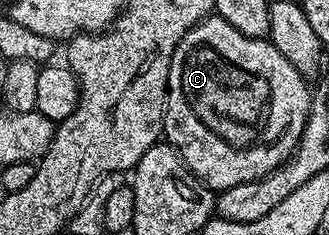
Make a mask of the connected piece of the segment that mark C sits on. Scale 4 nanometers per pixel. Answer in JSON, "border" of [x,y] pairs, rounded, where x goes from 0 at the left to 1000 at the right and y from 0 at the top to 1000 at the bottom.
{"border":[[[666,68],[617,77],[553,153],[523,243],[495,583],[544,647],[584,745],[647,813],[769,774],[842,723],[897,647],[948,451],[933,362],[924,319],[812,162],[736,153],[711,102]]]}

